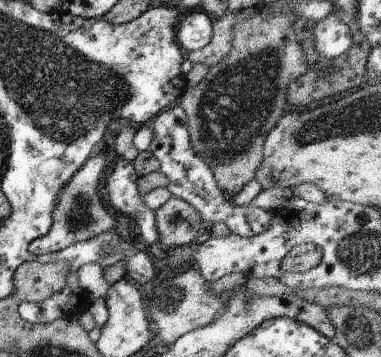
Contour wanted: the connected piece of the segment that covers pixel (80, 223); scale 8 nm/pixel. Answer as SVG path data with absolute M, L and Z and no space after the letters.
M100 152L94 158L88 157L82 170L72 176L72 180L66 184L66 188L63 190L61 203L56 205L52 230L48 235L32 242L31 249L36 256L65 249L71 244L90 240L90 238L101 235L102 232L110 232L114 228L116 221L104 208L100 194L98 194L98 186L100 186L100 180L102 180L106 168L108 168L106 152Z

